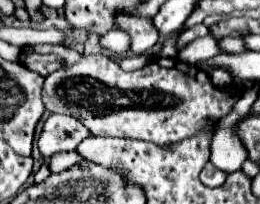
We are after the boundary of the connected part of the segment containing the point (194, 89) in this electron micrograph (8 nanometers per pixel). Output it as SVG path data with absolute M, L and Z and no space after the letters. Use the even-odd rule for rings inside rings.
M34 45L34 51L60 51L60 57L66 59L66 69L62 75L48 75L42 87L42 101L50 113L66 113L80 119L92 135L116 135L130 139L154 141L158 145L172 145L178 139L192 137L202 129L202 121L212 117L224 117L232 105L242 97L242 93L230 85L226 89L216 89L210 81L210 75L196 65L182 63L178 59L152 59L142 69L122 71L116 63L112 63L104 55L82 55L76 49L66 45Z

